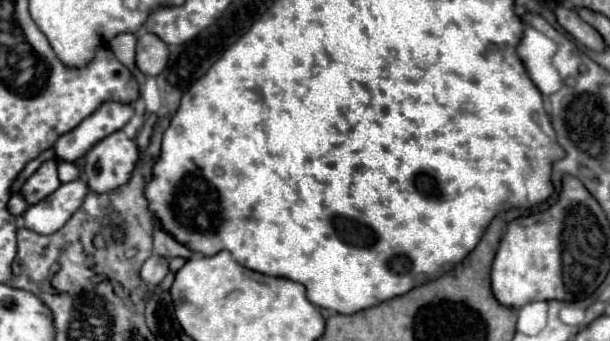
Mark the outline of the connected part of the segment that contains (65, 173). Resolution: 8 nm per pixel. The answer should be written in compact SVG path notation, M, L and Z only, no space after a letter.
M62 161L62 163L58 165L58 177L60 177L62 183L68 183L68 181L78 179L78 177L80 177L80 171L78 171L78 167L76 167L74 163Z

